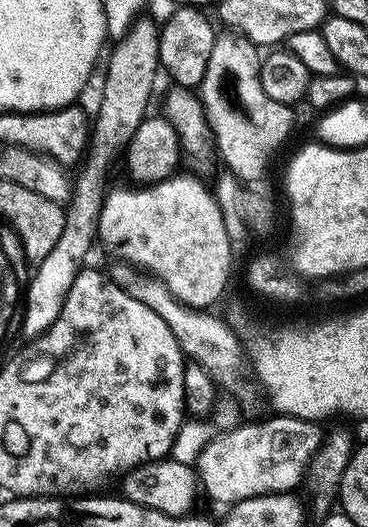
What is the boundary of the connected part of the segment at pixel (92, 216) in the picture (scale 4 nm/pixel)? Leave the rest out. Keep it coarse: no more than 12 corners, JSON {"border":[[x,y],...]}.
{"border":[[133,24],[109,63],[65,225],[26,293],[35,341],[97,240],[106,179],[148,115],[159,30]]}

